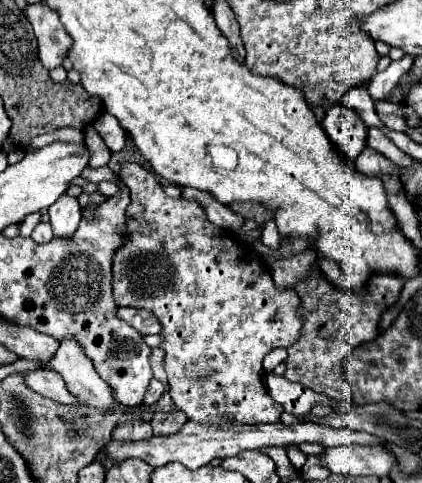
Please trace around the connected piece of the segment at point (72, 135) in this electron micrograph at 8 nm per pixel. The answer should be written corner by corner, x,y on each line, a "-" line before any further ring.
64,127
64,129
58,129
54,133
48,133
44,135
39,135
32,139
32,143
36,139
48,139
50,143
55,141
64,141
64,143
84,143
84,137
86,133
82,129
76,129
76,127

